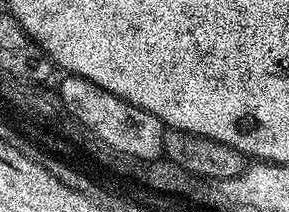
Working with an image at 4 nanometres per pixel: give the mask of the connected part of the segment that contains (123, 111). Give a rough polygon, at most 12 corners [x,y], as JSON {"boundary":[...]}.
{"boundary":[[80,76],[62,78],[68,117],[136,162],[163,156],[153,114]]}

